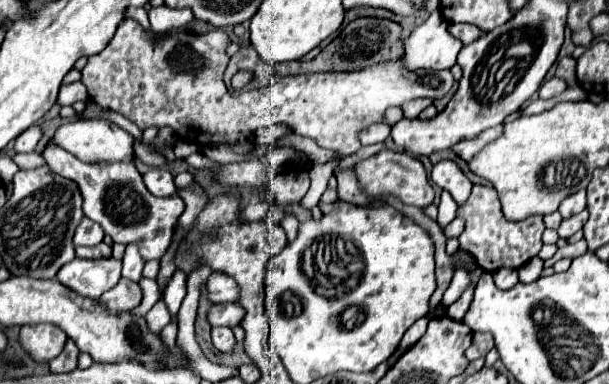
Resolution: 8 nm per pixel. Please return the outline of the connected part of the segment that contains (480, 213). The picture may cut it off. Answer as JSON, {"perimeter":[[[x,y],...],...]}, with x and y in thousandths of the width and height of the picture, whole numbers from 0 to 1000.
{"perimeter":[[[780,482],[767,529],[760,539],[754,539],[754,560],[764,570],[764,602],[754,617],[757,648],[770,654],[780,669],[783,695],[790,695],[800,711],[813,711],[826,695],[852,701],[872,669],[878,669],[885,659],[885,648],[892,643],[888,612],[895,602],[895,586],[892,586],[888,560],[865,565],[849,581],[833,576],[823,555],[823,529],[819,529],[816,497],[810,487]]]}

